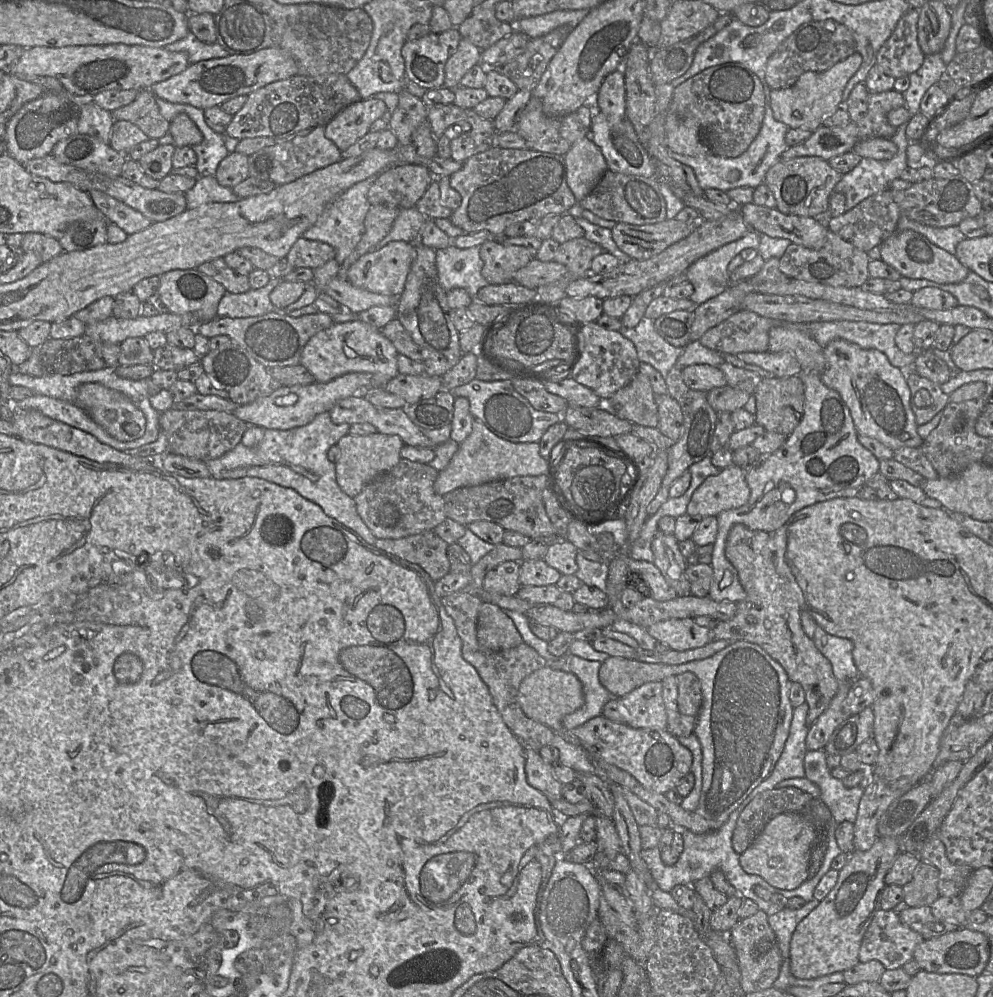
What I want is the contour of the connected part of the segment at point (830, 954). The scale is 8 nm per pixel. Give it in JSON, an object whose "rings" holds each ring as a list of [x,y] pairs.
{"rings":[[[878,837],[867,851],[853,851],[847,864],[839,871],[837,883],[829,894],[799,922],[790,941],[790,971],[799,979],[816,979],[835,972],[843,972],[859,963],[859,950],[863,936],[875,913],[885,888],[885,875],[895,857],[901,852],[900,837]]]}

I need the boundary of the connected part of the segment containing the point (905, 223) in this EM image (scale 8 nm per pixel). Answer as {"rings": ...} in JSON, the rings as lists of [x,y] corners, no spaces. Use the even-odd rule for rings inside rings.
{"rings":[[[901,217],[897,224],[897,231],[913,230],[924,237],[939,248],[955,255],[956,246],[959,242],[967,237],[959,230],[958,226],[949,227],[930,227],[919,222]]]}

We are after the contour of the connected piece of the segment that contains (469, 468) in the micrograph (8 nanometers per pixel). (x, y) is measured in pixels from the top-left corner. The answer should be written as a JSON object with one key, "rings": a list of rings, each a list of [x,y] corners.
{"rings":[[[474,418],[470,435],[459,444],[459,449],[448,466],[439,472],[434,482],[434,490],[443,496],[460,487],[476,486],[517,476],[546,474],[546,461],[540,455],[537,442],[514,443],[504,440]]]}

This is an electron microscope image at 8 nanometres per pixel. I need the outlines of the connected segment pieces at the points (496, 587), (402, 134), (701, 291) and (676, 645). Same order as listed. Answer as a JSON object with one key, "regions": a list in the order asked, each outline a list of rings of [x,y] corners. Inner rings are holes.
{"regions":[[[[503,562],[488,571],[483,580],[483,592],[487,595],[516,595],[520,587],[520,563]]],[[[406,88],[398,95],[399,101],[395,111],[390,115],[386,112],[383,118],[388,122],[388,128],[396,135],[399,145],[408,145],[413,132],[427,121],[428,108],[422,99],[413,96]]],[[[748,231],[742,238],[728,243],[698,259],[685,271],[685,277],[694,287],[690,300],[700,305],[723,293],[730,286],[730,261],[745,249],[758,250],[760,235]]],[[[692,618],[660,621],[649,626],[647,632],[675,651],[699,648],[713,641],[711,629],[697,625]]]]}

